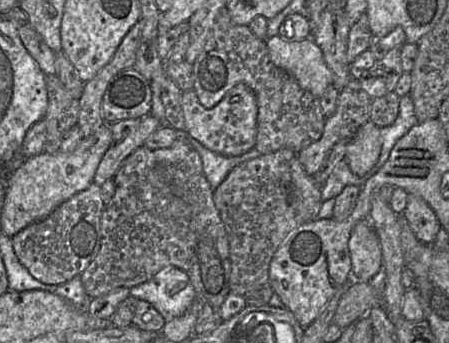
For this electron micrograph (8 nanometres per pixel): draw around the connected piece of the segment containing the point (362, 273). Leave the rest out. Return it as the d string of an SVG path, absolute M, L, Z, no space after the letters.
M369 219L359 221L349 239L351 269L358 283L370 283L382 267L382 249Z

